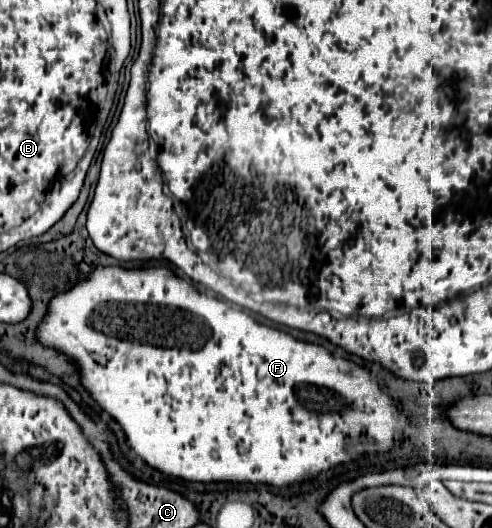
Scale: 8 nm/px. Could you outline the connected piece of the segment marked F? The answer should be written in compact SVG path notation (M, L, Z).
M164 260L158 266L143 264L137 269L96 268L96 272L92 272L92 276L84 280L84 284L76 284L70 292L52 298L48 306L48 314L38 328L38 340L44 346L52 346L74 358L74 362L78 364L82 384L92 394L92 398L110 416L118 420L118 424L122 426L128 438L130 448L136 452L138 458L148 462L152 468L158 468L170 476L184 480L196 480L196 482L228 480L228 482L262 482L272 486L288 486L292 482L314 478L318 472L354 460L360 454L386 452L396 446L404 428L408 426L408 420L396 408L392 396L372 378L372 374L366 368L356 366L354 362L344 358L334 358L330 352L326 352L320 346L298 342L282 330L264 326L259 319L268 320L268 318L264 318L262 314L258 314L257 322L257 314L250 308L242 308L238 304L228 302L226 298L214 294L210 288L206 288L200 282L190 280L189 283L196 290L186 282L183 278L176 278L175 273Z

